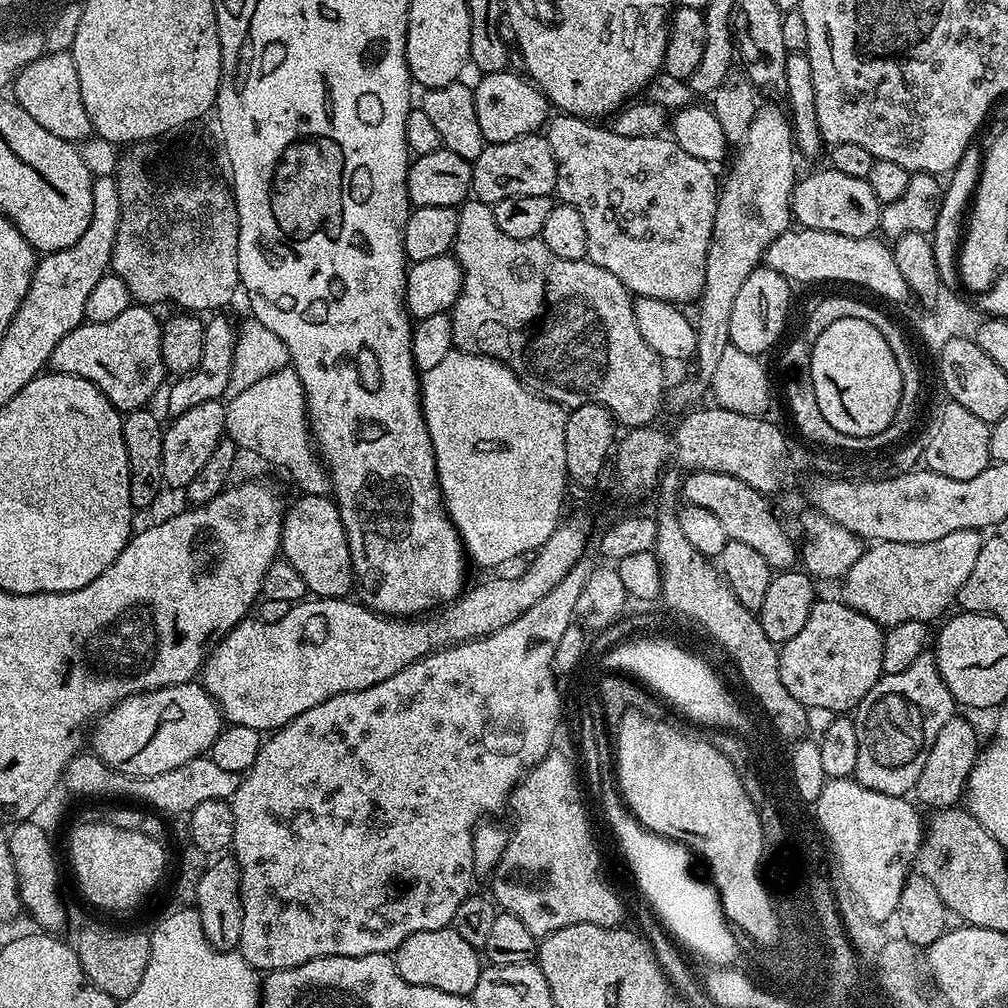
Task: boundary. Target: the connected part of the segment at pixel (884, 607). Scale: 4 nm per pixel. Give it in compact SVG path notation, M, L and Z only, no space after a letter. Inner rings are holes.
M971 528L954 530L954 534L938 538L938 542L873 543L865 547L858 562L842 577L842 599L881 626L911 620L932 622L935 616L943 617L949 611L947 608L953 607L962 582L974 570L983 541L984 536Z

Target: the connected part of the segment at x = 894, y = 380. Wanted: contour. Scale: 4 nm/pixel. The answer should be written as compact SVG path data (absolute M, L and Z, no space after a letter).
M838 318L838 322L830 322L816 340L811 341L812 349L812 381L814 382L814 398L818 398L818 410L822 410L822 418L834 426L834 430L842 430L847 436L876 436L888 427L893 427L896 411L902 398L902 378L898 370L898 362L882 334L870 326L870 322L862 322L862 318Z

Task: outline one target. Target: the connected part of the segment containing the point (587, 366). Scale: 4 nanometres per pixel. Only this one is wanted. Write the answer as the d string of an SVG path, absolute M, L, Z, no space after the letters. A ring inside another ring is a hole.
M469 199L460 205L458 211L460 217L458 218L458 234L456 235L454 255L457 262L460 263L464 281L456 304L450 313L453 345L461 352L473 352L479 356L489 356L491 360L500 361L536 395L545 396L547 400L554 401L565 410L587 404L597 404L610 410L612 419L616 421L617 425L623 426L625 429L649 427L655 421L652 419L660 412L660 398L663 399L666 394L666 387L664 388L665 365L656 352L650 350L650 346L646 346L646 338L642 338L642 334L638 330L638 322L634 318L634 310L632 309L634 297L627 286L618 282L618 278L614 278L614 274L610 274L610 270L602 270L602 266L592 264L586 258L582 260L558 258L558 254L553 254L550 246L546 246L544 241L539 238L534 240L510 238L503 230L498 230L498 222L494 222L491 207L483 204L480 200Z

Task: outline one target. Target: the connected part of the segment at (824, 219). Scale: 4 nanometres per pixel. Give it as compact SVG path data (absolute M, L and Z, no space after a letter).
M824 166L821 172L812 172L797 183L792 194L791 215L802 228L862 238L873 235L879 229L881 207L880 200L874 198L874 190L870 190L867 180L850 178L846 174L838 174L838 170L830 166Z

